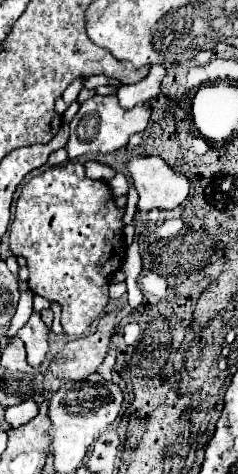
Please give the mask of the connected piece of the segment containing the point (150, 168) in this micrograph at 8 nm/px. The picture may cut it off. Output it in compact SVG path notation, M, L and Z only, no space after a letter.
M134 157L127 167L140 195L140 211L174 209L190 193L188 177L174 171L162 157Z

